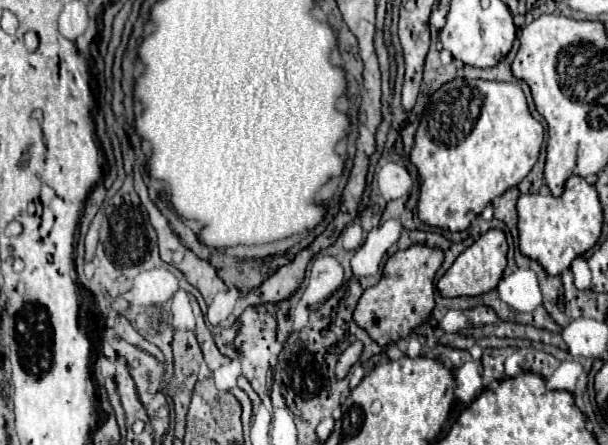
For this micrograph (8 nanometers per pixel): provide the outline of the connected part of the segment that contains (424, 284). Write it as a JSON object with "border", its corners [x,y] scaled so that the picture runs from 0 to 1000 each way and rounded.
{"border":[[[683,548],[669,562],[656,562],[640,575],[627,629],[604,647],[587,679],[581,719],[604,742],[604,751],[623,773],[640,778],[660,760],[669,760],[679,737],[696,728],[715,692],[715,611],[729,593],[729,566],[699,548]]]}

